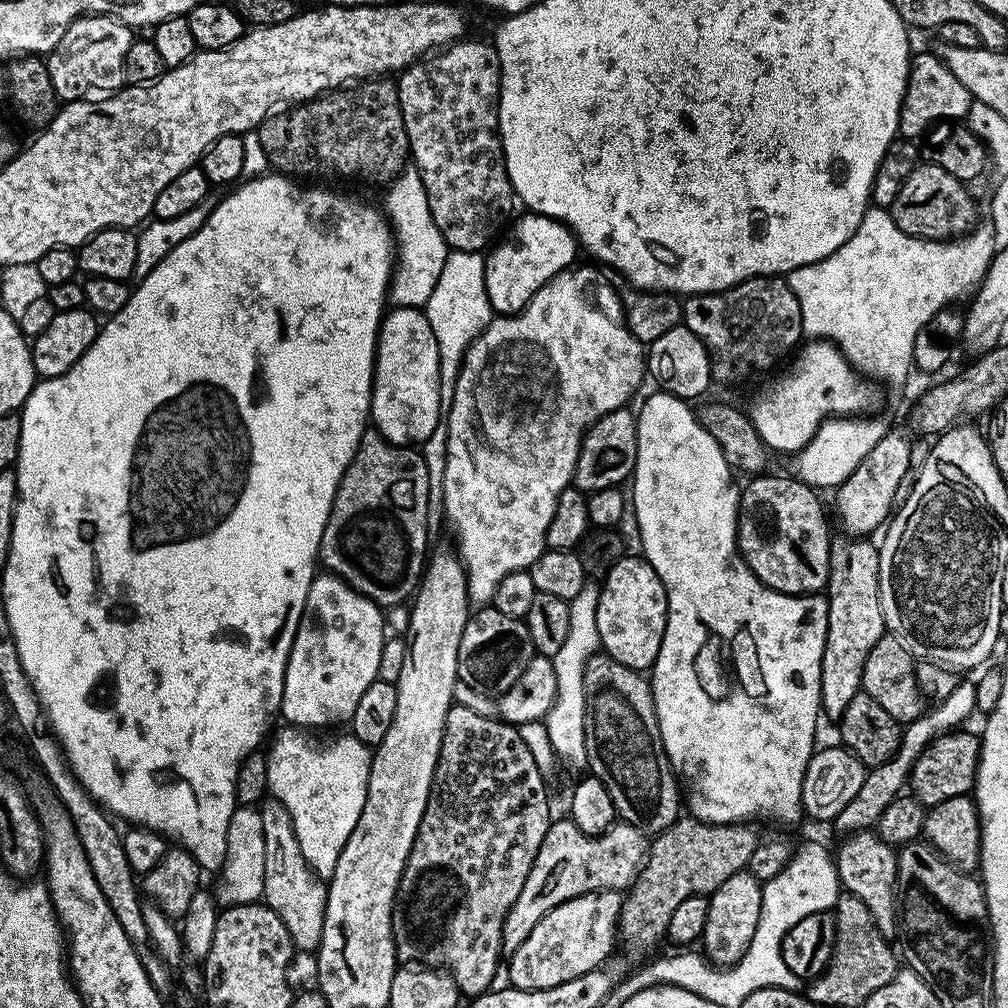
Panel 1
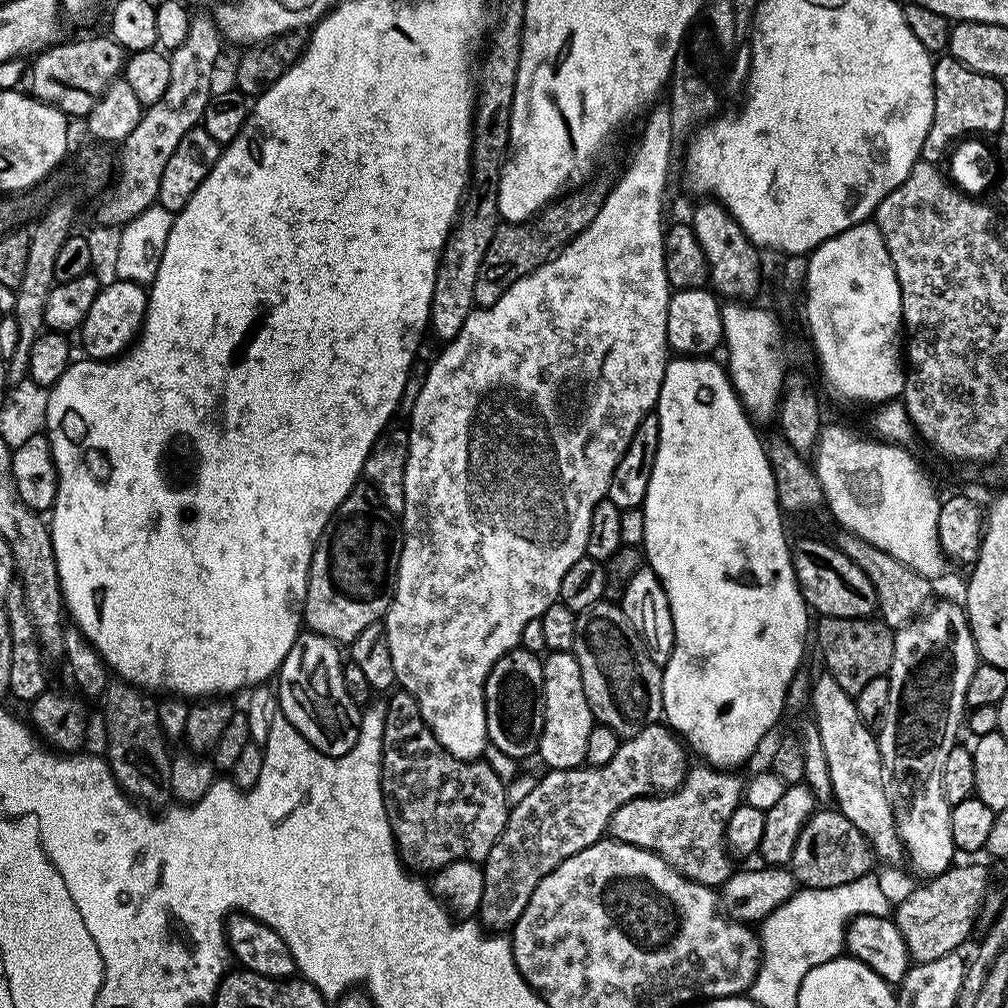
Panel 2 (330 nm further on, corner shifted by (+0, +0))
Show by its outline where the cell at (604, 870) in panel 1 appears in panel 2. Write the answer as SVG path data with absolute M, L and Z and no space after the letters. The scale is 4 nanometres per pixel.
M711 766L703 767L689 767L688 775L674 792L667 792L664 796L643 796L618 806L608 823L607 835L623 844L638 846L642 850L658 854L671 868L678 870L678 874L716 890L732 877L734 871L733 857L724 842L724 831L730 814L736 809L736 805L741 803L742 780L740 782L731 771Z

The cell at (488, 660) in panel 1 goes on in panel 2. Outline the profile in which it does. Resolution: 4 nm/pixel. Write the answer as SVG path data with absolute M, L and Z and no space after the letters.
M519 646L512 649L490 670L484 687L486 726L491 747L512 760L535 757L544 729L544 669L541 657Z

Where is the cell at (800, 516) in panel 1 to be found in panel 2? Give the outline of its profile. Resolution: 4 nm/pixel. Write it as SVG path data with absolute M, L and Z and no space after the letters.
M800 540L797 544L795 541L792 548L792 565L800 592L804 596L804 603L813 613L820 616L855 618L855 620L871 617L877 611L877 607L874 586L870 578L866 578L866 574L862 574L862 570L858 570L858 566L854 566L854 562L850 562L850 558L846 558L846 554L842 554L839 548L828 544L823 544L820 540Z

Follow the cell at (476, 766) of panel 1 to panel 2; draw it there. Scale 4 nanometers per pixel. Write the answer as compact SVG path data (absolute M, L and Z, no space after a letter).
M396 690L388 698L380 789L401 865L416 874L434 874L450 862L484 861L508 821L505 781L483 759L459 760L444 751L422 718L420 703L410 693Z

